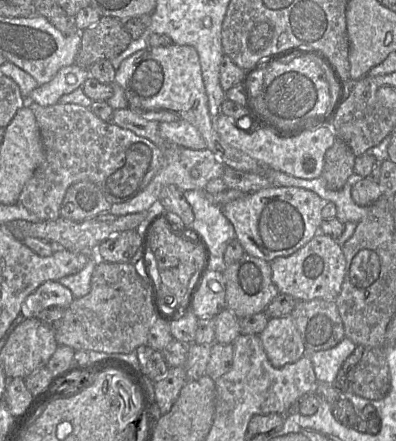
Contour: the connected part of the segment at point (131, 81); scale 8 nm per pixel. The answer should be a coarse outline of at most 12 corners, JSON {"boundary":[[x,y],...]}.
{"boundary":[[189,45],[147,46],[115,84],[147,120],[187,121],[233,169],[269,169],[221,139]]}

